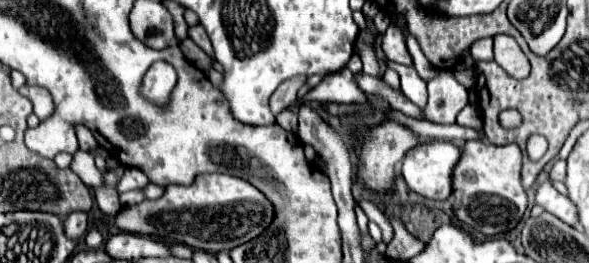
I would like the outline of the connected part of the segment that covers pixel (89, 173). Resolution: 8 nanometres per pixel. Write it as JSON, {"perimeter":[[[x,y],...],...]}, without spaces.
{"perimeter":[[[77,150],[77,154],[73,156],[71,170],[73,170],[73,172],[77,172],[77,176],[79,176],[79,178],[87,184],[87,188],[91,188],[91,190],[97,190],[97,188],[105,186],[103,174],[97,170],[97,166],[95,166],[95,162],[93,162],[91,152]]]}

